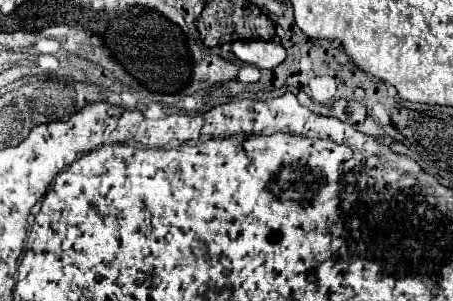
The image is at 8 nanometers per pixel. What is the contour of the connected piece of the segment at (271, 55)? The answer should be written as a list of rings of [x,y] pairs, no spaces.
[[[260,39],[234,41],[232,43],[232,53],[238,61],[248,63],[248,65],[256,65],[260,69],[274,69],[286,57],[286,51],[280,43],[260,41]]]

